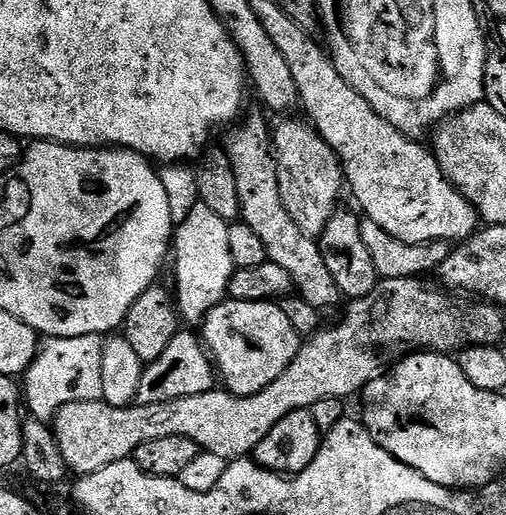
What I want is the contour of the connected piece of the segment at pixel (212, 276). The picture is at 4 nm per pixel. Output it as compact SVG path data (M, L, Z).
M194 203L190 214L177 222L172 238L172 265L174 261L174 285L176 308L187 326L198 327L217 305L227 300L230 280L235 271L232 251L228 248L230 225L209 207Z

